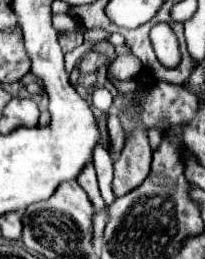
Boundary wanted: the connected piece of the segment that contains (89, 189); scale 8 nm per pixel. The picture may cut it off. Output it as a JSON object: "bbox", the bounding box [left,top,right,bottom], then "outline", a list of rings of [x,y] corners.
{"bbox":[77,164,107,212],"outline":[[[93,164],[85,166],[85,170],[79,174],[77,182],[79,182],[79,184],[83,186],[83,190],[89,194],[89,198],[91,198],[91,202],[93,202],[93,206],[95,206],[97,212],[107,206],[105,200],[101,198],[101,194],[99,194],[99,186],[97,186],[97,176],[95,176],[95,170],[93,170]]]}

